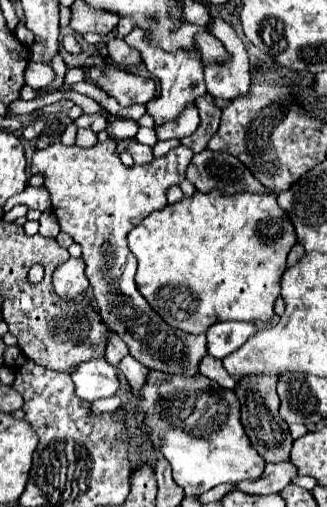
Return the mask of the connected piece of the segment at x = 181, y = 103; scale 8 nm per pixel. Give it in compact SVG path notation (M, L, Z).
M133 29L125 41L137 49L141 49L141 55L143 55L143 61L149 69L149 73L153 73L155 77L159 77L159 83L161 83L161 93L157 95L157 99L151 99L145 107L147 107L147 113L155 119L155 127L167 123L167 121L173 121L181 109L185 109L185 105L193 103L199 95L205 95L207 89L205 89L205 81L203 81L203 67L201 65L201 53L199 51L175 51L175 53L169 53L161 47L153 47L153 45L147 45L149 41L145 39L147 35L141 31L141 29Z

